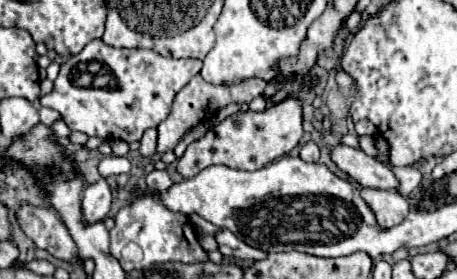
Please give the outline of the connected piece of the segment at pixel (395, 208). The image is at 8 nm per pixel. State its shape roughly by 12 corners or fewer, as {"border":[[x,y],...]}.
{"border":[[360,189],[380,227],[394,227],[408,215],[396,189]]}

